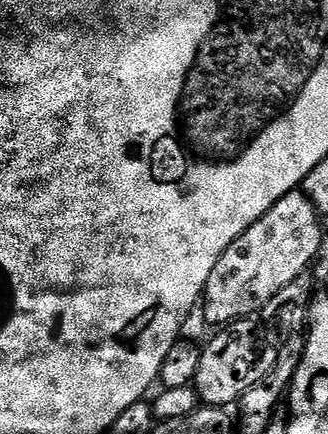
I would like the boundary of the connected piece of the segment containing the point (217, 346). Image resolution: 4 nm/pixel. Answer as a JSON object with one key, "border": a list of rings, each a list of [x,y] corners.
{"border":[[[241,318],[212,334],[215,335],[201,349],[201,364],[193,385],[202,405],[231,408],[253,384],[269,376],[279,352],[272,335],[268,331],[267,335],[251,318]]]}

